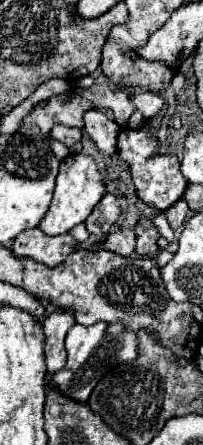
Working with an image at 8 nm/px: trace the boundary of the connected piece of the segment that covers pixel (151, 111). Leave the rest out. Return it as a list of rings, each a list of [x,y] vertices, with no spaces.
[[[135,90],[133,104],[137,106],[137,110],[139,110],[145,118],[153,118],[153,116],[163,108],[163,104],[165,104],[165,94]]]

